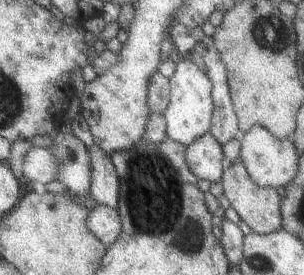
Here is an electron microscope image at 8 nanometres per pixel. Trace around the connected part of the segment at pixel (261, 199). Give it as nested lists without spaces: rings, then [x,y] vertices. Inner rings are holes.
[[[238,159],[224,169],[219,180],[223,195],[230,203],[229,207],[234,209],[241,221],[248,225],[250,232],[267,234],[281,228],[281,213],[279,210],[281,198],[276,192],[276,188],[257,186]]]

